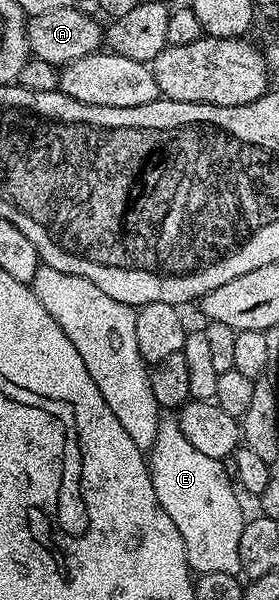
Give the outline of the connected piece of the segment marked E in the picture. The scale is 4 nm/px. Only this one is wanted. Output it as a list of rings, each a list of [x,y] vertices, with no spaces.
[[[172,414],[161,415],[158,422],[158,434],[154,438],[154,446],[150,453],[150,467],[154,494],[158,494],[158,502],[162,506],[162,510],[166,510],[166,514],[170,514],[174,526],[178,526],[178,534],[182,534],[189,568],[196,574],[217,572],[236,576],[240,572],[238,542],[242,542],[246,513],[240,509],[240,500],[236,497],[238,488],[229,469],[227,472],[221,461],[210,458],[210,454],[201,454],[197,448],[190,446],[186,434],[182,434],[179,419]]]

